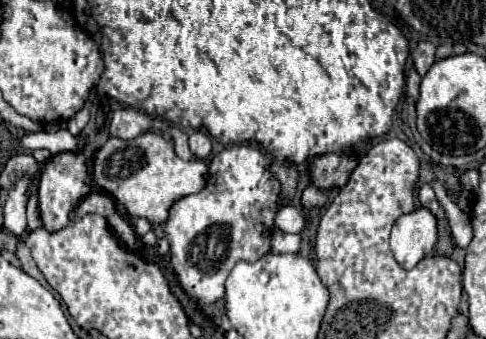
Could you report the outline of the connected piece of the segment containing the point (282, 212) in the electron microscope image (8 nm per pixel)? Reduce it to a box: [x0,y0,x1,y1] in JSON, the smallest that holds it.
[278,206,306,234]

